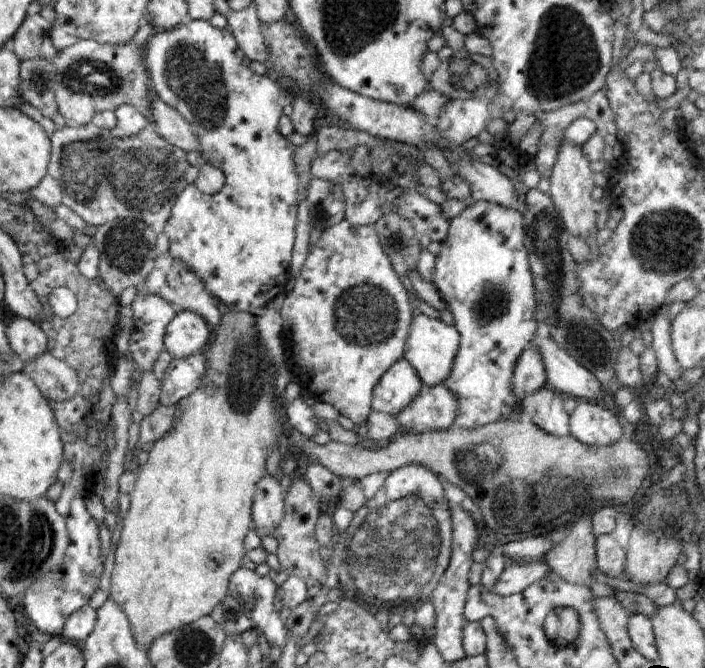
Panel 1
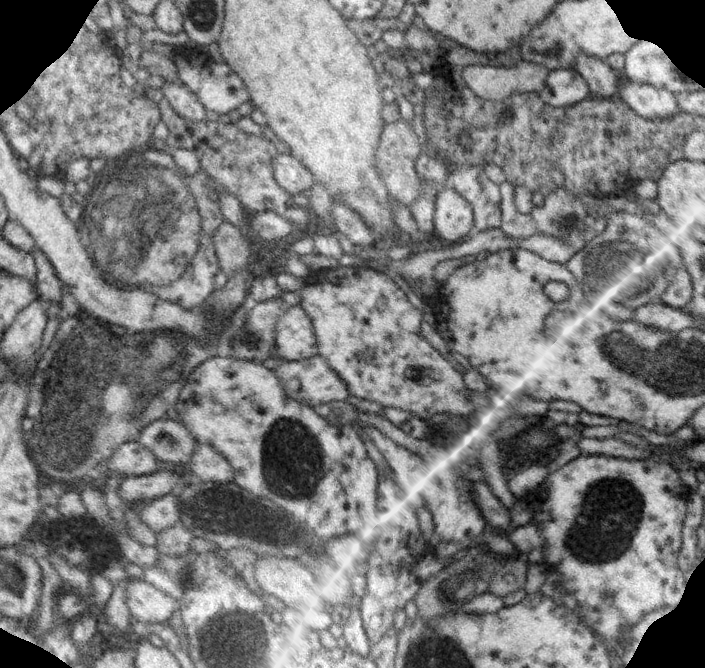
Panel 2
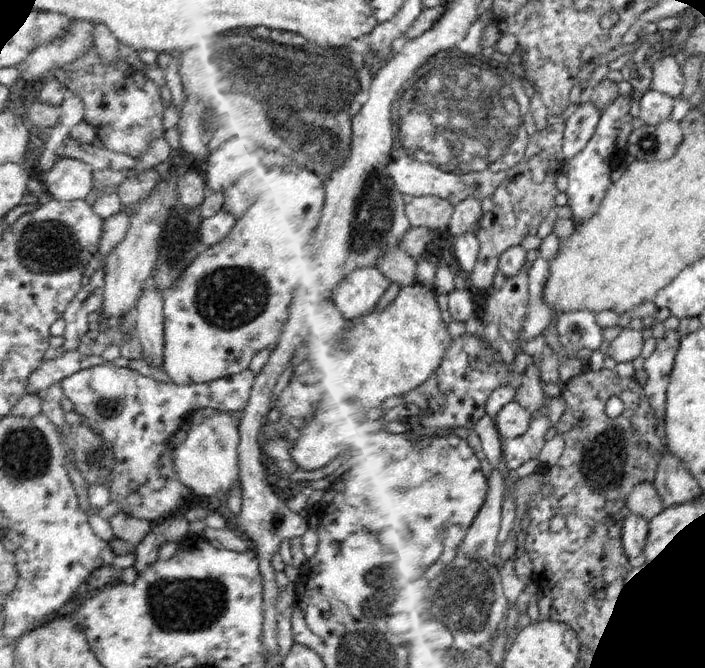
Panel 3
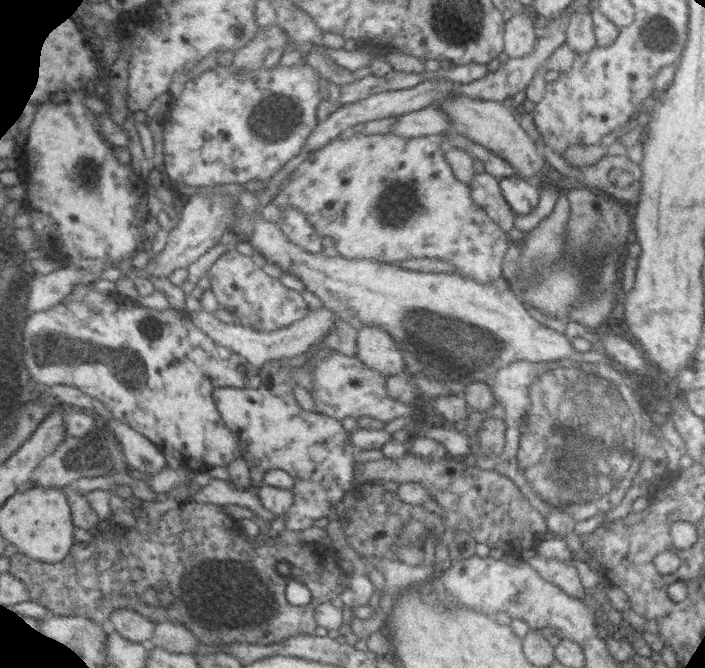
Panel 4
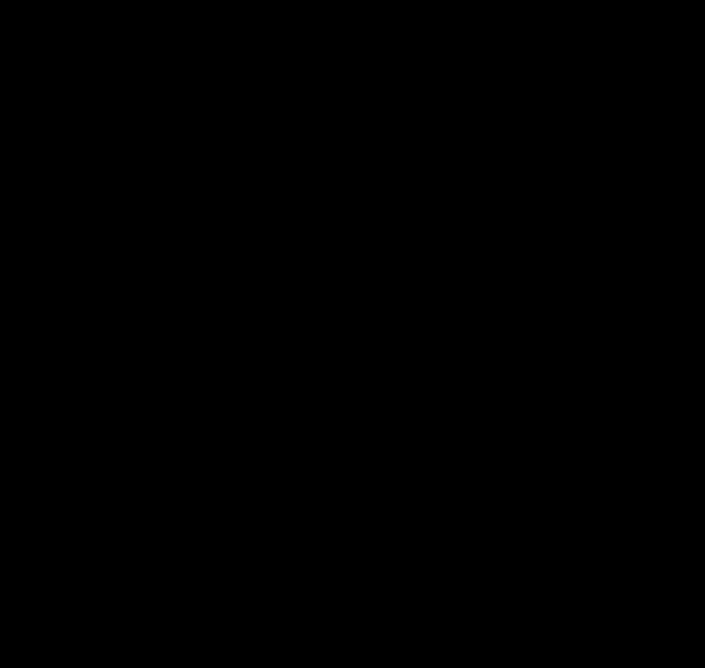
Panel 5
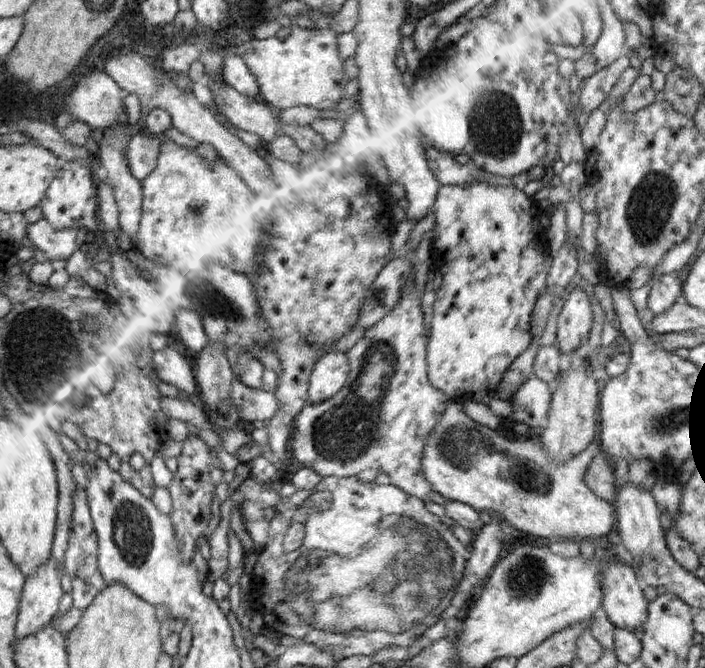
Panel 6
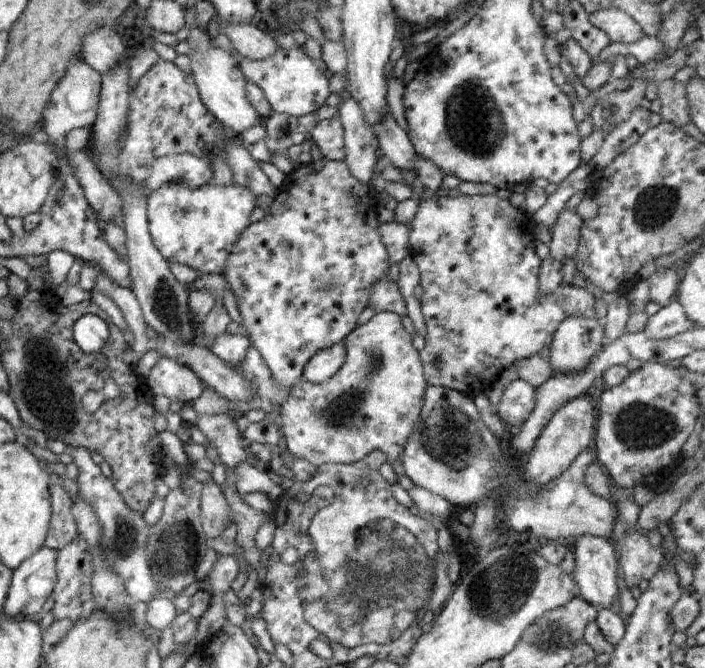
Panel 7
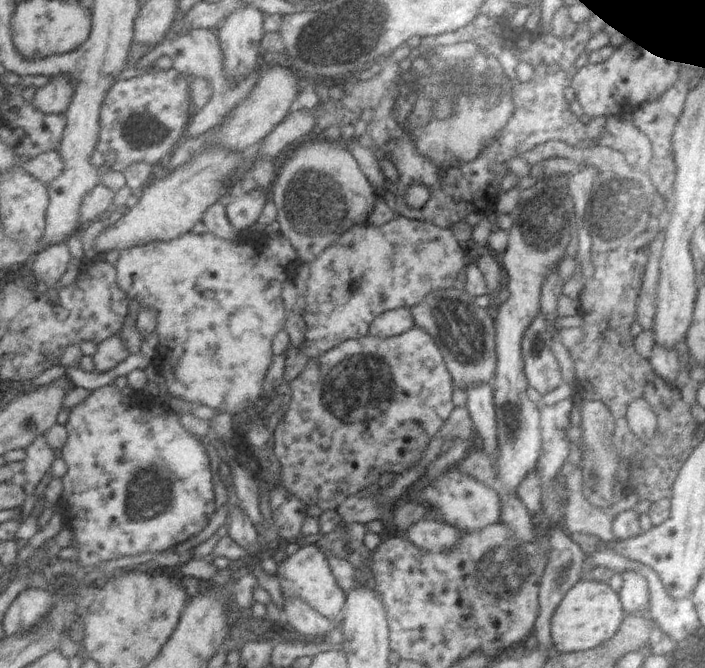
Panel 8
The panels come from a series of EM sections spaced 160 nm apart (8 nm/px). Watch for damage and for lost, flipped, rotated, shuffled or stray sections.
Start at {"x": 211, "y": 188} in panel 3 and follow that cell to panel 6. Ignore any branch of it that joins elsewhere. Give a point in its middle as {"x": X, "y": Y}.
{"x": 531, "y": 403}

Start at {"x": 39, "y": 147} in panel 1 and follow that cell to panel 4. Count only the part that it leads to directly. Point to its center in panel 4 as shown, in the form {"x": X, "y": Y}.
{"x": 38, "y": 521}

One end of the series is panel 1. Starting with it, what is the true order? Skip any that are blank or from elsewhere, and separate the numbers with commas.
1, 2, 3, 4, 6, 7, 8

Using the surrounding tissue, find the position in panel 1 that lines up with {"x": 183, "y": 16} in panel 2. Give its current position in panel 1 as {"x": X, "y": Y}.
{"x": 212, "y": 662}

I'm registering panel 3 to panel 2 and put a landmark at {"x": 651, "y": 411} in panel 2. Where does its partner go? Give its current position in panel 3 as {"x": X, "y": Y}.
{"x": 306, "y": 629}

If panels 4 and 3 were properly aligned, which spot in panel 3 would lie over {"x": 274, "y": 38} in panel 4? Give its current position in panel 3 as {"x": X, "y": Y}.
{"x": 41, "y": 411}

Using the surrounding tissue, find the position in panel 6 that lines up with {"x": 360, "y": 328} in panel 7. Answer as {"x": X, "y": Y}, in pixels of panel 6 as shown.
{"x": 366, "y": 337}

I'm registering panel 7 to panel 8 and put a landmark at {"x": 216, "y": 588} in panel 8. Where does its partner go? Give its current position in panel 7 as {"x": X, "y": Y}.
{"x": 367, "y": 46}

